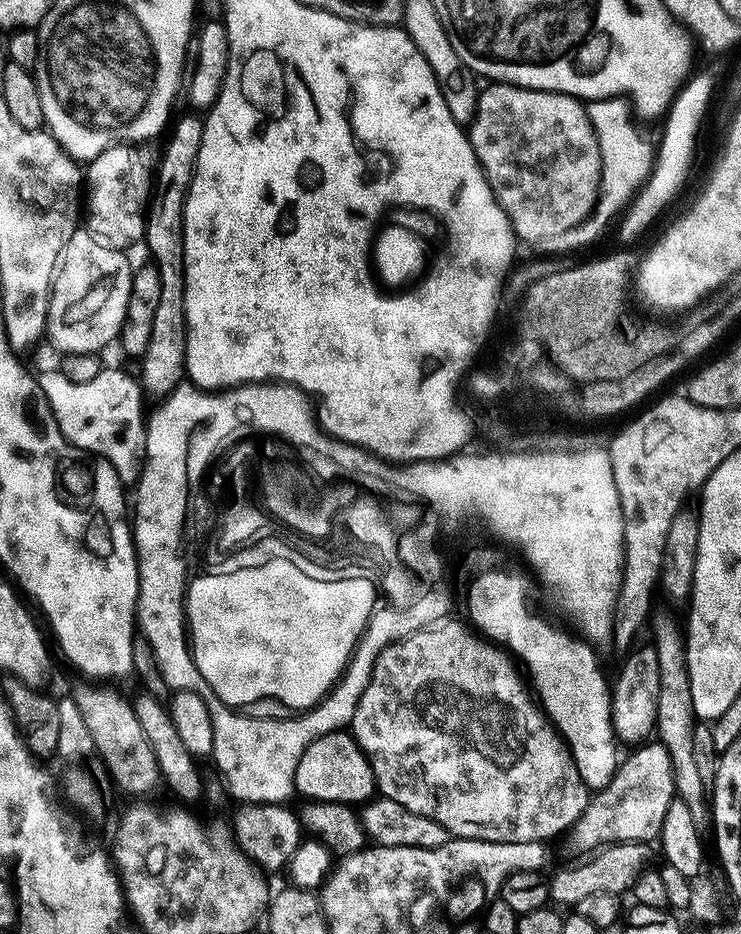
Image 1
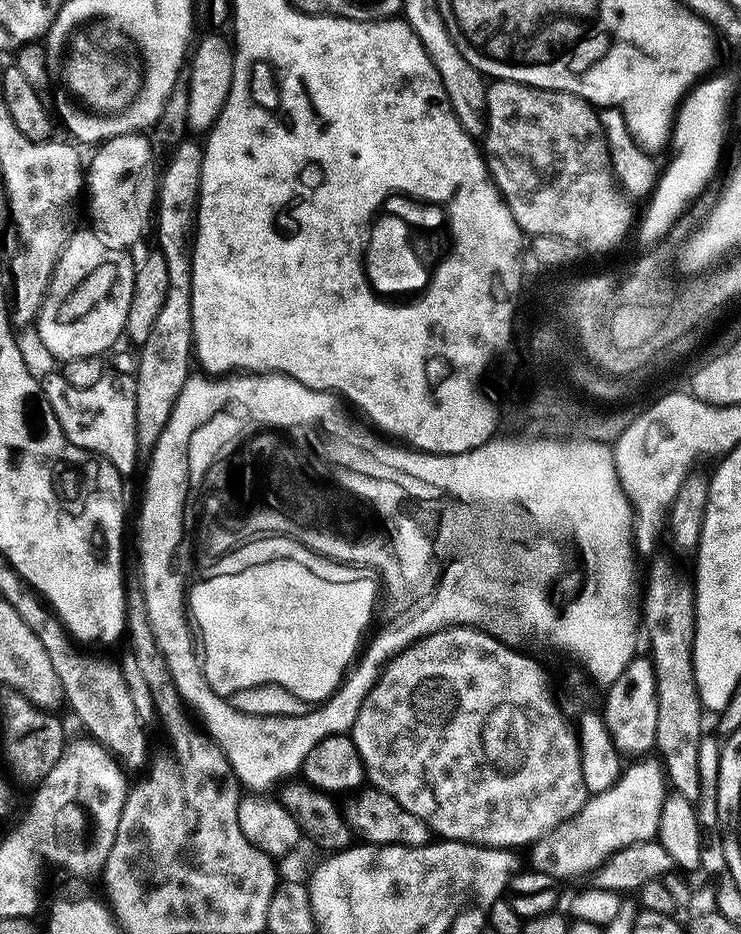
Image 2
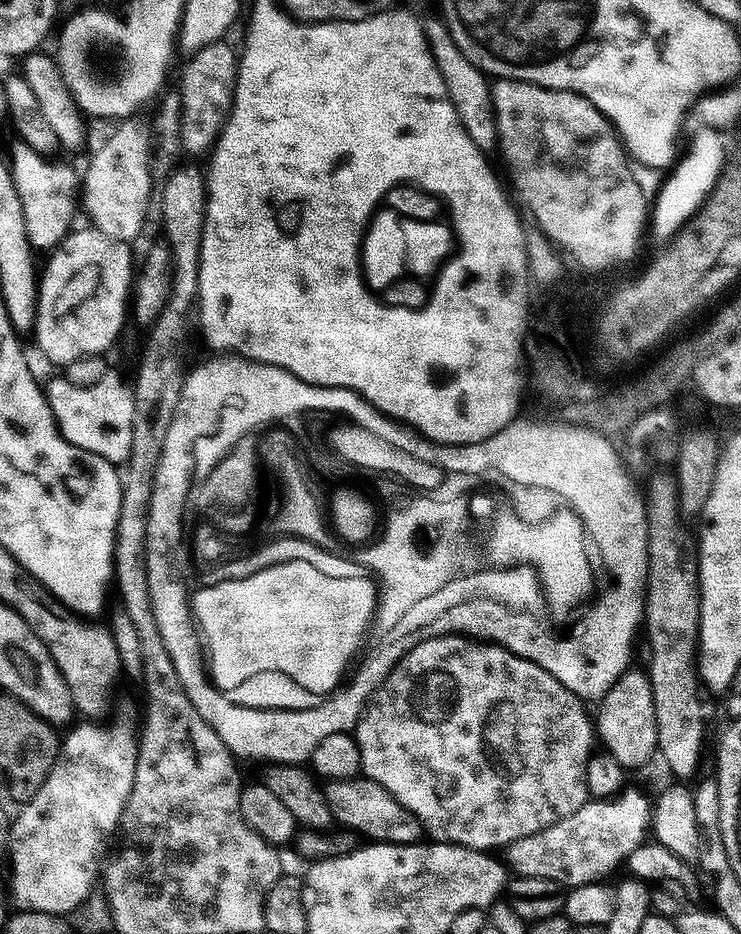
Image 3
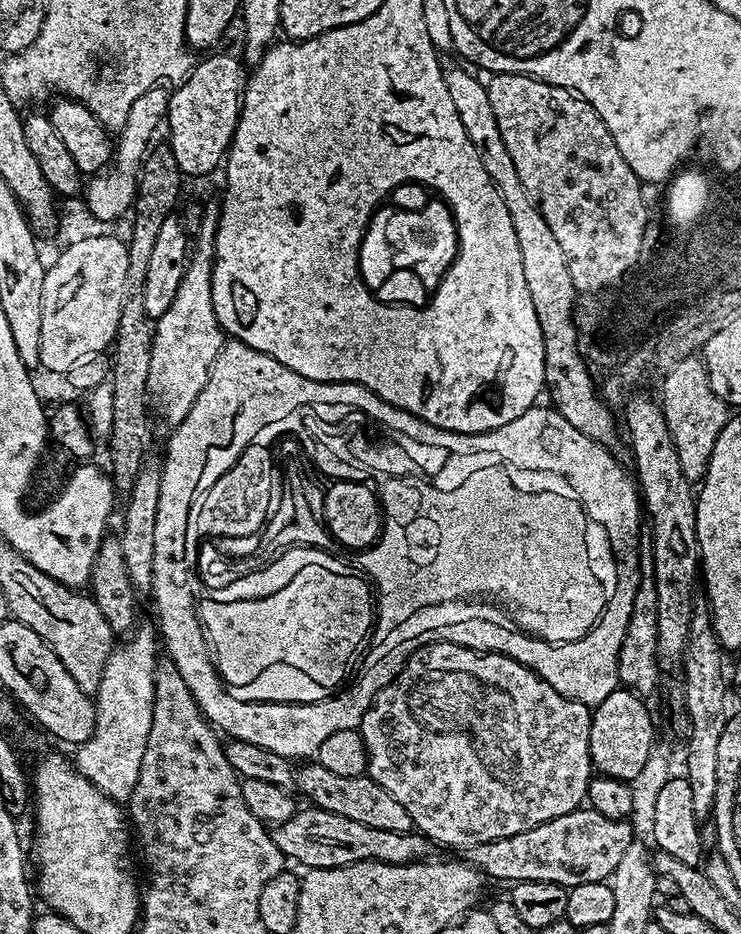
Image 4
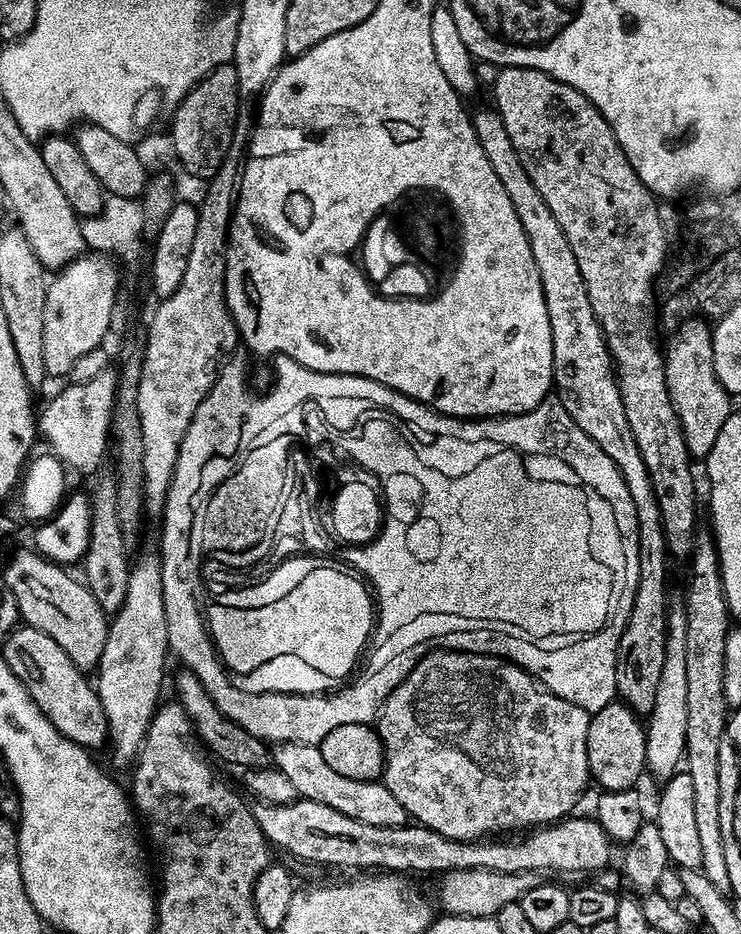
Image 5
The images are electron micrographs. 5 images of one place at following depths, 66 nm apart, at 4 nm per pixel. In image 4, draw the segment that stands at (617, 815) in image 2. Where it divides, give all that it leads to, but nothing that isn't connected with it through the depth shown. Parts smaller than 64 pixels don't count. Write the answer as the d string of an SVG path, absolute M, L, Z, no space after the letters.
M581 806L570 814L562 814L562 818L534 826L534 830L522 830L522 834L510 834L510 838L482 842L467 849L466 859L491 879L493 876L496 880L508 880L507 882L554 882L569 889L586 882L607 881L615 873L618 862L622 862L622 854L626 854L633 842L632 826L628 820L608 818L606 814L598 814L591 806Z

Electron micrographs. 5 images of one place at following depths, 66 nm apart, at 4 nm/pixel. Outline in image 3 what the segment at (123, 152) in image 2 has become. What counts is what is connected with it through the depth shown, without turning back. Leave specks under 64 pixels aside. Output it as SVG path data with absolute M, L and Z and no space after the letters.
M141 113L125 117L108 140L95 152L82 178L82 206L92 218L91 225L108 237L130 242L138 234L148 215L150 192L154 185L149 176L151 121Z

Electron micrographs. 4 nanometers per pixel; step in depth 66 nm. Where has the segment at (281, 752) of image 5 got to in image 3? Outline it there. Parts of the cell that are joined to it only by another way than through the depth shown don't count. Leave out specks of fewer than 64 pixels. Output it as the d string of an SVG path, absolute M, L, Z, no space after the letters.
M363 774L351 780L329 780L323 785L322 791L332 811L333 821L345 829L384 844L415 844L421 839L422 829L418 818L414 818L406 806L398 803L390 790Z

